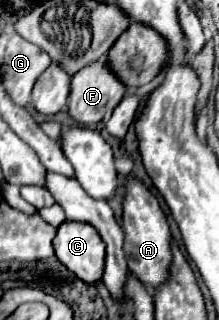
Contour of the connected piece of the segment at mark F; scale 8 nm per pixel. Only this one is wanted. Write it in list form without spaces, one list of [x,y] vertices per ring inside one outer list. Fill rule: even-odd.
[[[101,58],[73,76],[69,114],[81,124],[101,122],[105,114],[121,102],[125,90],[125,84],[105,68],[105,58]]]

